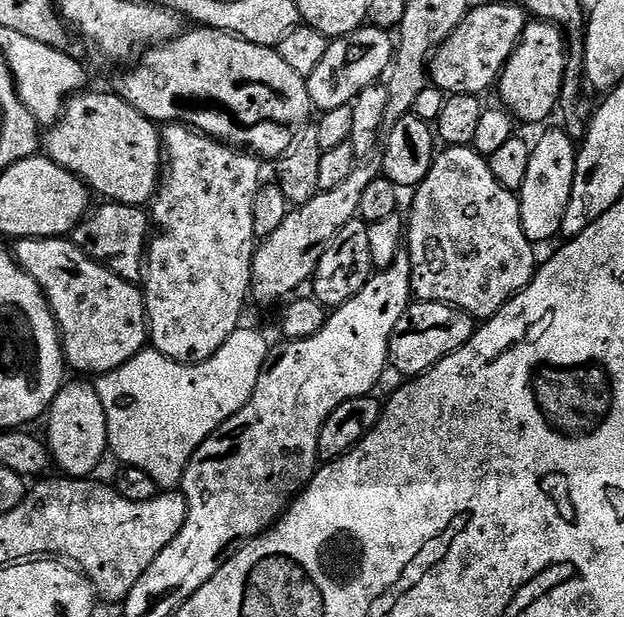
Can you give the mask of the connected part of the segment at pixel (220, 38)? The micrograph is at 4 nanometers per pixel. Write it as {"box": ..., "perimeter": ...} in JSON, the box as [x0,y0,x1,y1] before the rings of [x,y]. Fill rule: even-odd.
{"box":[118,27,314,161],"perimeter":[[[196,27],[185,30],[168,43],[148,48],[132,69],[129,75],[121,77],[118,94],[134,105],[138,113],[157,125],[190,127],[230,147],[247,149],[264,161],[276,159],[279,155],[287,156],[297,135],[309,126],[313,118],[314,96],[308,92],[308,80],[294,73],[294,69],[282,61],[279,50],[242,41],[237,35],[218,29]]]}

